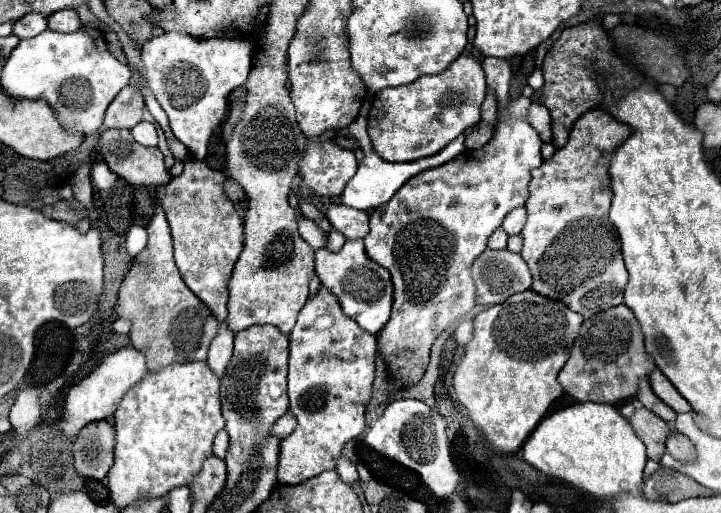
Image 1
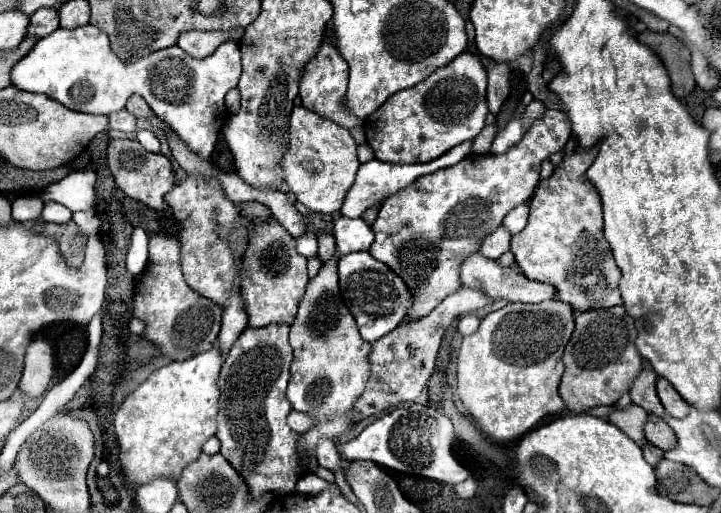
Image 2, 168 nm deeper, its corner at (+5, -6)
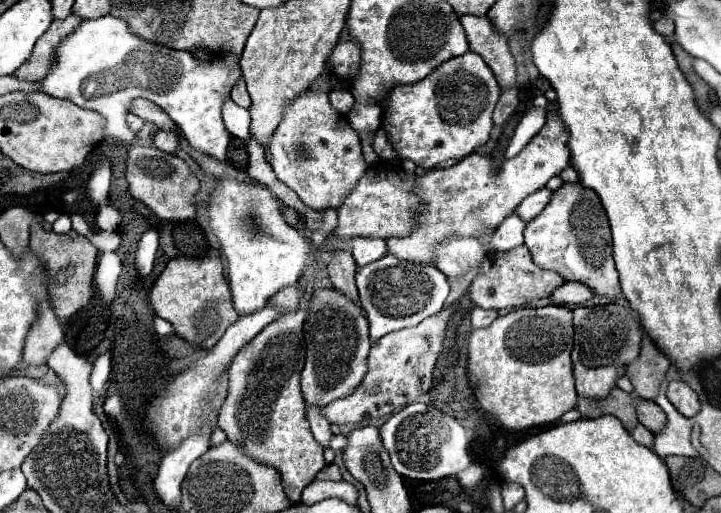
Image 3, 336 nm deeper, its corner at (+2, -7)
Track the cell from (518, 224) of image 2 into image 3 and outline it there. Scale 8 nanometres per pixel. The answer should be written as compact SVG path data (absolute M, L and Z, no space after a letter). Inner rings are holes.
M543 187L543 189L539 189L539 191L535 191L535 193L531 193L519 207L517 207L517 215L523 219L523 221L531 221L531 219L535 219L543 209L545 209L545 205L551 201L551 189L547 189L547 187Z

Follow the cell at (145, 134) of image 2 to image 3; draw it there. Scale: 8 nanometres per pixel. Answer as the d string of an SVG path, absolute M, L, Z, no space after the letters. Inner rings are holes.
M157 131L157 135L153 137L153 143L157 149L165 151L165 153L175 153L179 147L179 139L177 139L177 131Z

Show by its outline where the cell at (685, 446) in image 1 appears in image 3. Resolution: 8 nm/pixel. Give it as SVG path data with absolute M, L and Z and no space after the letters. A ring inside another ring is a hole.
M635 397L635 403L637 403L637 419L653 433L659 433L667 423L661 407L657 407L655 401L647 401L641 397Z

